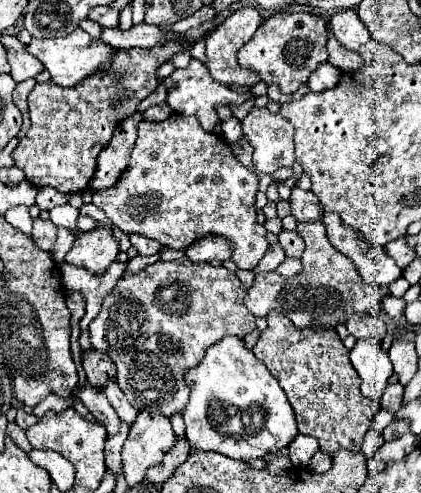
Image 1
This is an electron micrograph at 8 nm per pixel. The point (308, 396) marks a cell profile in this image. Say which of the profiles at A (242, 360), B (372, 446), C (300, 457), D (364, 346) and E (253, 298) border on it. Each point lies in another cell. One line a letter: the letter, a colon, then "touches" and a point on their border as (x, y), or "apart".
A: touches (280, 387)
B: touches (364, 439)
C: touches (314, 437)
D: touches (360, 381)
E: touches (294, 323)

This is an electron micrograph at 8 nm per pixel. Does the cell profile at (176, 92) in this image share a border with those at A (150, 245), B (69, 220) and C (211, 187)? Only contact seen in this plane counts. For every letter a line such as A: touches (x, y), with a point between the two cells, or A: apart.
A: apart
B: apart
C: touches (198, 121)

